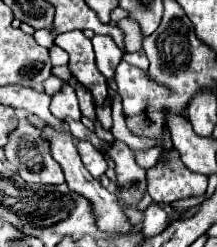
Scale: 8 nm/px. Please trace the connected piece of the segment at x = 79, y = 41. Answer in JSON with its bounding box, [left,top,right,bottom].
[57,30,107,104]

